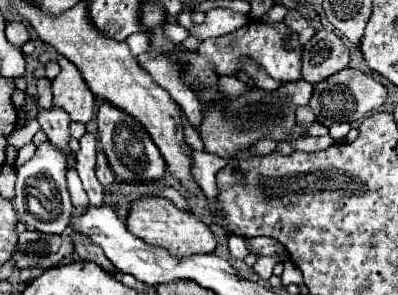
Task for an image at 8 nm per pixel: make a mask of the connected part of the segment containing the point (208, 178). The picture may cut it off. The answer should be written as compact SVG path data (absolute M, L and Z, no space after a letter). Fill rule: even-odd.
M193 150L191 152L191 176L193 180L201 186L201 190L205 192L205 196L213 202L217 196L217 184L215 184L215 174L219 172L219 168L223 168L231 158L219 158L207 152L199 152Z

